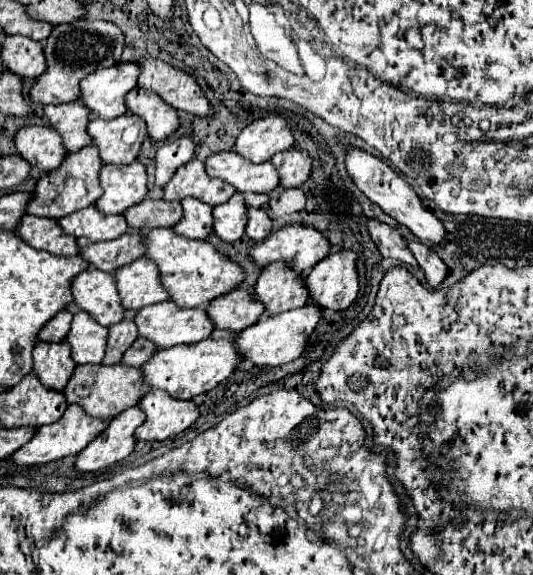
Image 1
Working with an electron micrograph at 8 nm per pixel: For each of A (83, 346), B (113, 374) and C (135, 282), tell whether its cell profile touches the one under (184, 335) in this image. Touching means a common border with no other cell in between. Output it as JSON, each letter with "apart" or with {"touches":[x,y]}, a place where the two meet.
{"A":"apart","B":"apart","C":{"touches":[148,305]}}

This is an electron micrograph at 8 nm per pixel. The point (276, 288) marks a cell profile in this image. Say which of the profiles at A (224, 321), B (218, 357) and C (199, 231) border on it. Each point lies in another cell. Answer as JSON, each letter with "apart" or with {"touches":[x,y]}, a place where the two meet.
{"A":{"touches":[259,301]},"B":"apart","C":"apart"}

